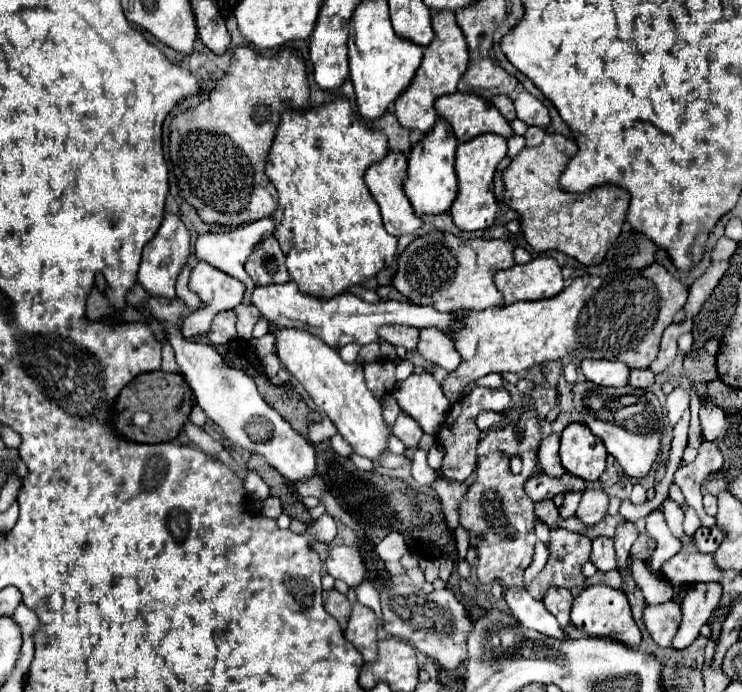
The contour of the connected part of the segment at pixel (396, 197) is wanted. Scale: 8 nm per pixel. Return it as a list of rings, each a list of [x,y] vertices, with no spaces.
[[[388,152],[388,156],[382,162],[370,166],[364,174],[364,182],[366,182],[368,190],[372,192],[372,196],[376,198],[376,202],[382,210],[384,228],[386,228],[388,234],[392,234],[396,238],[416,234],[422,228],[422,220],[414,214],[414,210],[412,210],[412,206],[410,206],[410,202],[404,194],[404,188],[402,188],[404,176],[406,176],[406,158],[400,152]]]

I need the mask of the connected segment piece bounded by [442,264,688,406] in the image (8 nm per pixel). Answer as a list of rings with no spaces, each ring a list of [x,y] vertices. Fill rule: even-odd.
[[[652,264],[644,270],[634,270],[634,290],[632,290],[632,276],[622,272],[604,278],[582,276],[572,280],[572,284],[564,288],[560,294],[546,300],[514,302],[504,308],[486,308],[480,312],[468,312],[460,316],[460,320],[464,322],[462,328],[458,328],[452,334],[454,346],[462,356],[462,368],[448,372],[448,376],[442,380],[444,396],[448,398],[450,406],[454,406],[458,400],[462,400],[462,392],[466,390],[466,386],[476,382],[480,376],[492,372],[498,374],[522,372],[550,360],[562,360],[566,356],[578,360],[586,360],[586,358],[620,360],[630,368],[648,368],[658,354],[664,328],[672,324],[674,314],[682,310],[686,300],[688,300],[688,286],[678,278],[674,278],[664,266]]]

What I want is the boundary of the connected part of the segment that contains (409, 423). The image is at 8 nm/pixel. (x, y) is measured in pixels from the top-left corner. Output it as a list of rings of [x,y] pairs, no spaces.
[[[400,412],[398,420],[392,426],[392,432],[394,432],[396,438],[400,438],[404,442],[406,448],[416,448],[420,438],[422,438],[422,434],[424,434],[422,428],[408,414],[402,414],[402,412]]]

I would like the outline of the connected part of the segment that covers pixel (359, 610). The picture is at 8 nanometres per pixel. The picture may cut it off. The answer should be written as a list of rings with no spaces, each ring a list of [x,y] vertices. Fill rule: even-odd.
[[[356,602],[352,606],[352,614],[348,620],[348,628],[344,630],[344,636],[364,656],[364,662],[376,660],[376,654],[378,654],[376,630],[378,630],[378,620],[372,608]]]

